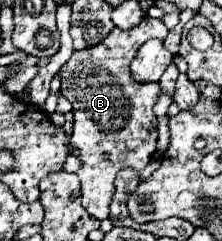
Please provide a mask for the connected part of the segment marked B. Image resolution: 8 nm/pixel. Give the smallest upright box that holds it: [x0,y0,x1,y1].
[58,16,168,220]

